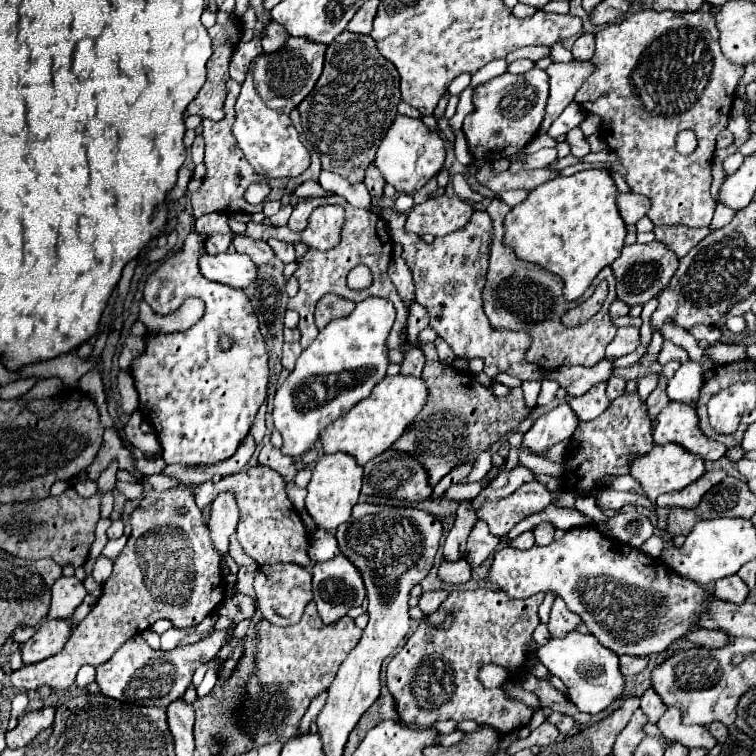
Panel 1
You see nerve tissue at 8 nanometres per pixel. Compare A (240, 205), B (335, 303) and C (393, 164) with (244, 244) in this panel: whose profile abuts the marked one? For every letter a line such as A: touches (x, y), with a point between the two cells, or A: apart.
A: apart
B: apart
C: apart

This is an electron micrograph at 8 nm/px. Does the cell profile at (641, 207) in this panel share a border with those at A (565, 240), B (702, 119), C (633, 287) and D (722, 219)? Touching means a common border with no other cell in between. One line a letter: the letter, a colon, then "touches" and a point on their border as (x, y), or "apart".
A: touches (618, 211)
B: touches (645, 197)
C: apart
D: apart

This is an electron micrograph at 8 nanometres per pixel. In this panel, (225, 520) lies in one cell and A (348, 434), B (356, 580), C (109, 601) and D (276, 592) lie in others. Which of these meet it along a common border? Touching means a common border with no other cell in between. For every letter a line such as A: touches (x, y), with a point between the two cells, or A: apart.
A: apart
B: apart
C: touches (211, 538)
D: apart

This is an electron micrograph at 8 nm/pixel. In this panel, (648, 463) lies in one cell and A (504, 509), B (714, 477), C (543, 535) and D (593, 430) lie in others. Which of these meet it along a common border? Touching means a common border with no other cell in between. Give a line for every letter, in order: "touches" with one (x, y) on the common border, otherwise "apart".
A: apart
B: touches (683, 488)
C: apart
D: touches (638, 455)

